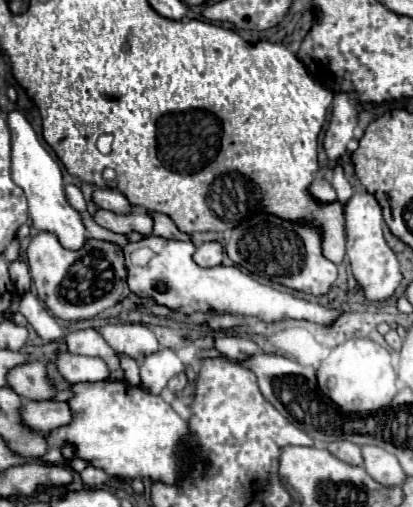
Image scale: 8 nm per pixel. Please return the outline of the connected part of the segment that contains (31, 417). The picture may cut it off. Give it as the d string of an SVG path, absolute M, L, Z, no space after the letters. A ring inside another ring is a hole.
M26 402L26 408L22 408L22 416L26 416L26 424L30 428L38 428L38 432L52 432L60 426L66 426L72 422L72 410L68 402Z

